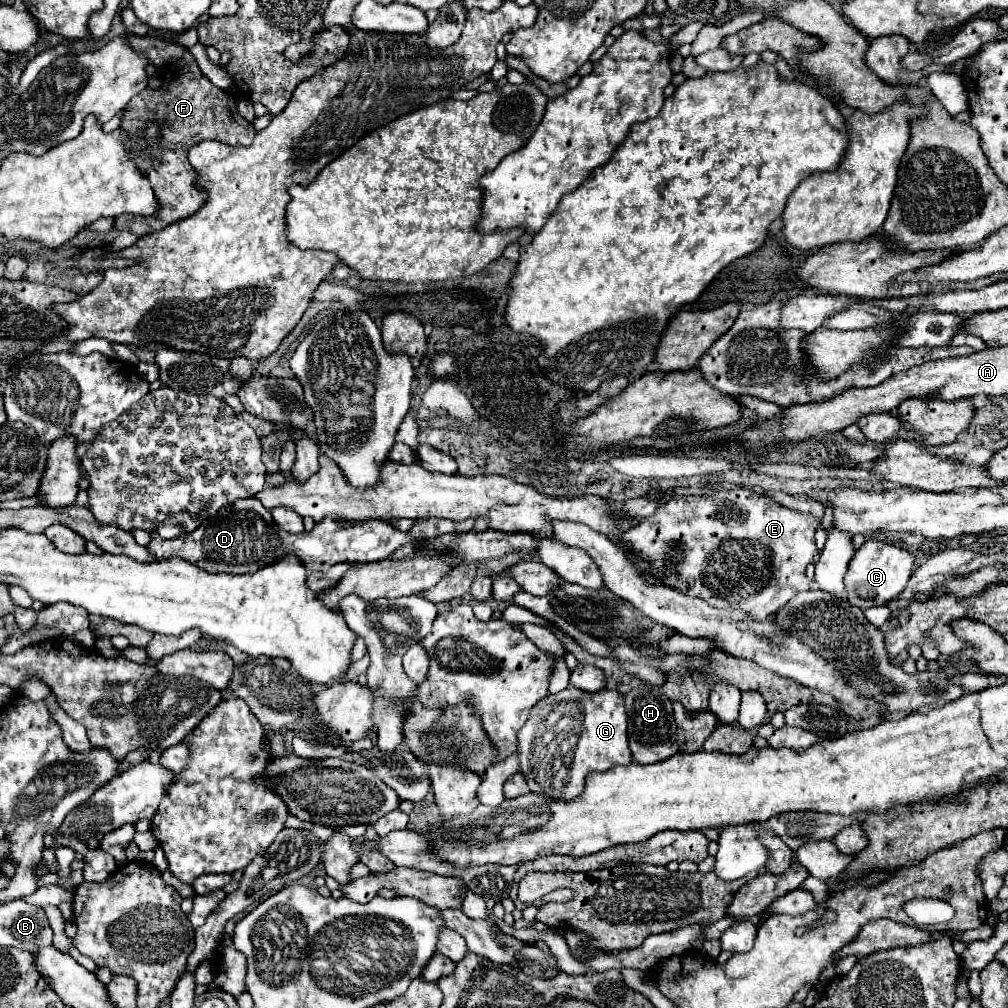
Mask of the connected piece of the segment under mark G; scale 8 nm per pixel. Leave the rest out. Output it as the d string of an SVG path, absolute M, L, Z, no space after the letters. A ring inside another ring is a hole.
M568 687L560 693L546 695L532 707L528 721L518 731L520 771L530 791L554 801L574 801L584 793L588 773L630 765L632 755L626 727L624 697L614 689L586 693Z

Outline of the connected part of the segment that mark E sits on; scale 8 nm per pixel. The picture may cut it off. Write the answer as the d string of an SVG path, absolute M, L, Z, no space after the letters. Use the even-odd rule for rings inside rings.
M728 489L712 495L672 497L670 503L662 505L654 515L642 519L638 527L626 531L624 541L644 559L650 559L654 571L664 573L664 585L700 597L718 609L750 611L758 621L764 621L778 613L798 591L810 589L806 567L818 553L814 541L816 525L816 517L786 509L750 489Z

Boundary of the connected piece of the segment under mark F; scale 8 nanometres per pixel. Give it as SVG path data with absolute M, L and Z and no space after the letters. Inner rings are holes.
M188 49L174 63L176 65L170 69L170 79L166 79L158 89L146 87L126 105L122 113L120 129L128 133L128 155L132 157L140 173L152 183L154 195L158 199L158 211L152 217L116 219L114 229L118 231L128 229L134 235L146 235L196 213L204 203L206 193L194 187L196 175L192 165L188 163L188 149L204 139L216 139L234 147L250 145L256 133L252 123L246 123L246 119L238 113L236 99L208 81L208 77L200 71L194 55ZM150 123L156 123L160 127L156 145L146 145L146 139L142 139L144 129Z

